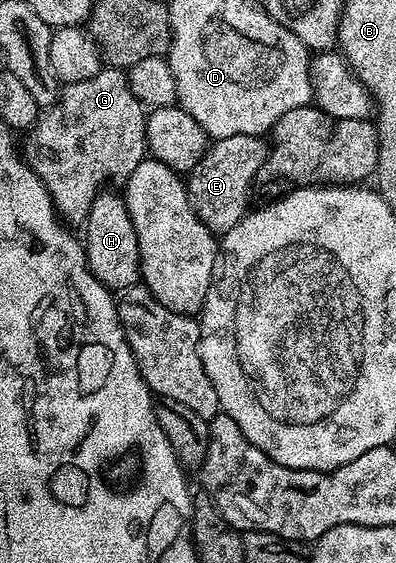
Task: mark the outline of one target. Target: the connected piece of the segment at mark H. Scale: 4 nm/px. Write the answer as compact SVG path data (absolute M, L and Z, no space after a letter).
M103 189L95 197L83 230L85 255L93 272L100 277L105 286L114 293L126 291L131 285L141 282L141 258L135 225L127 213L127 205L120 194Z

